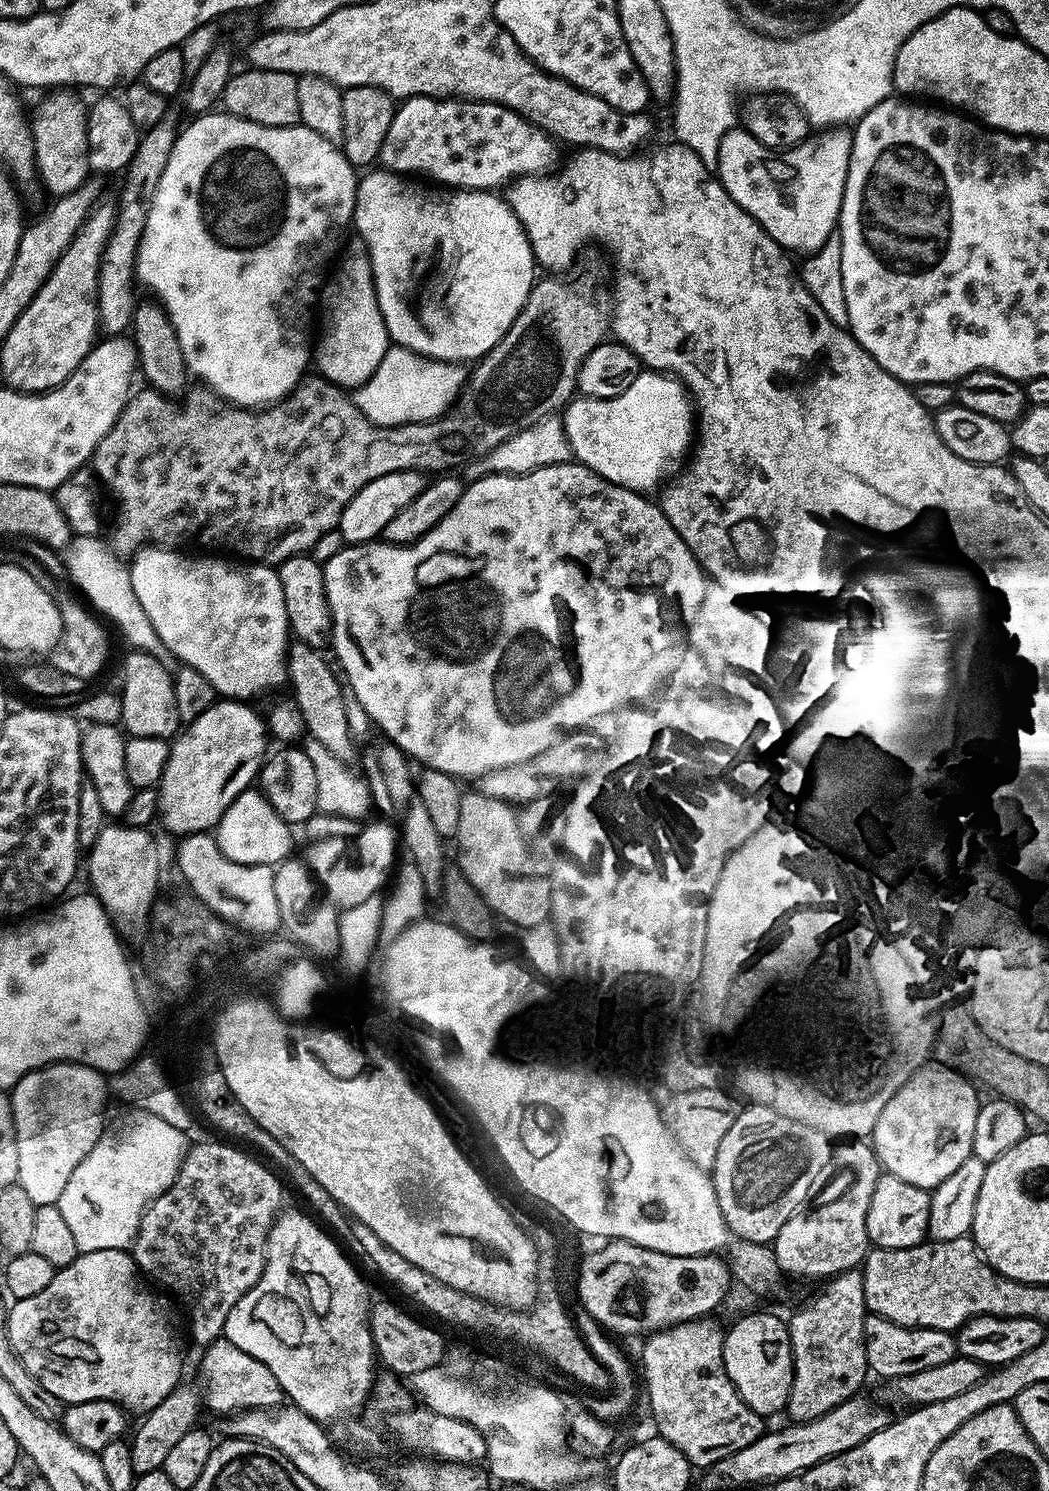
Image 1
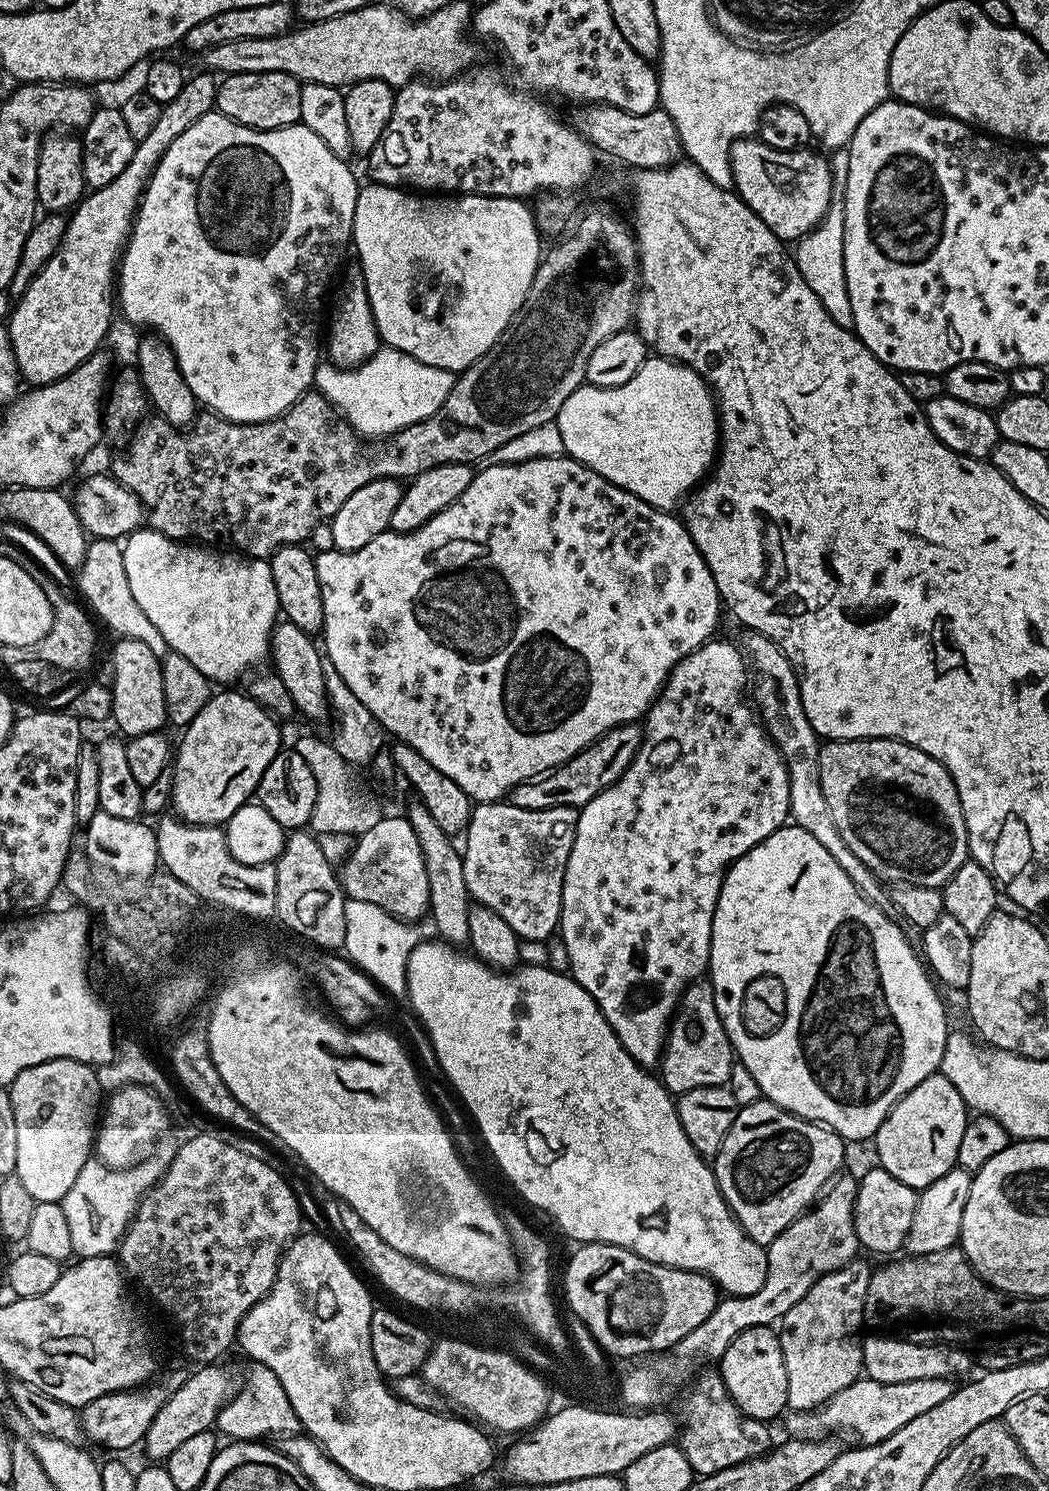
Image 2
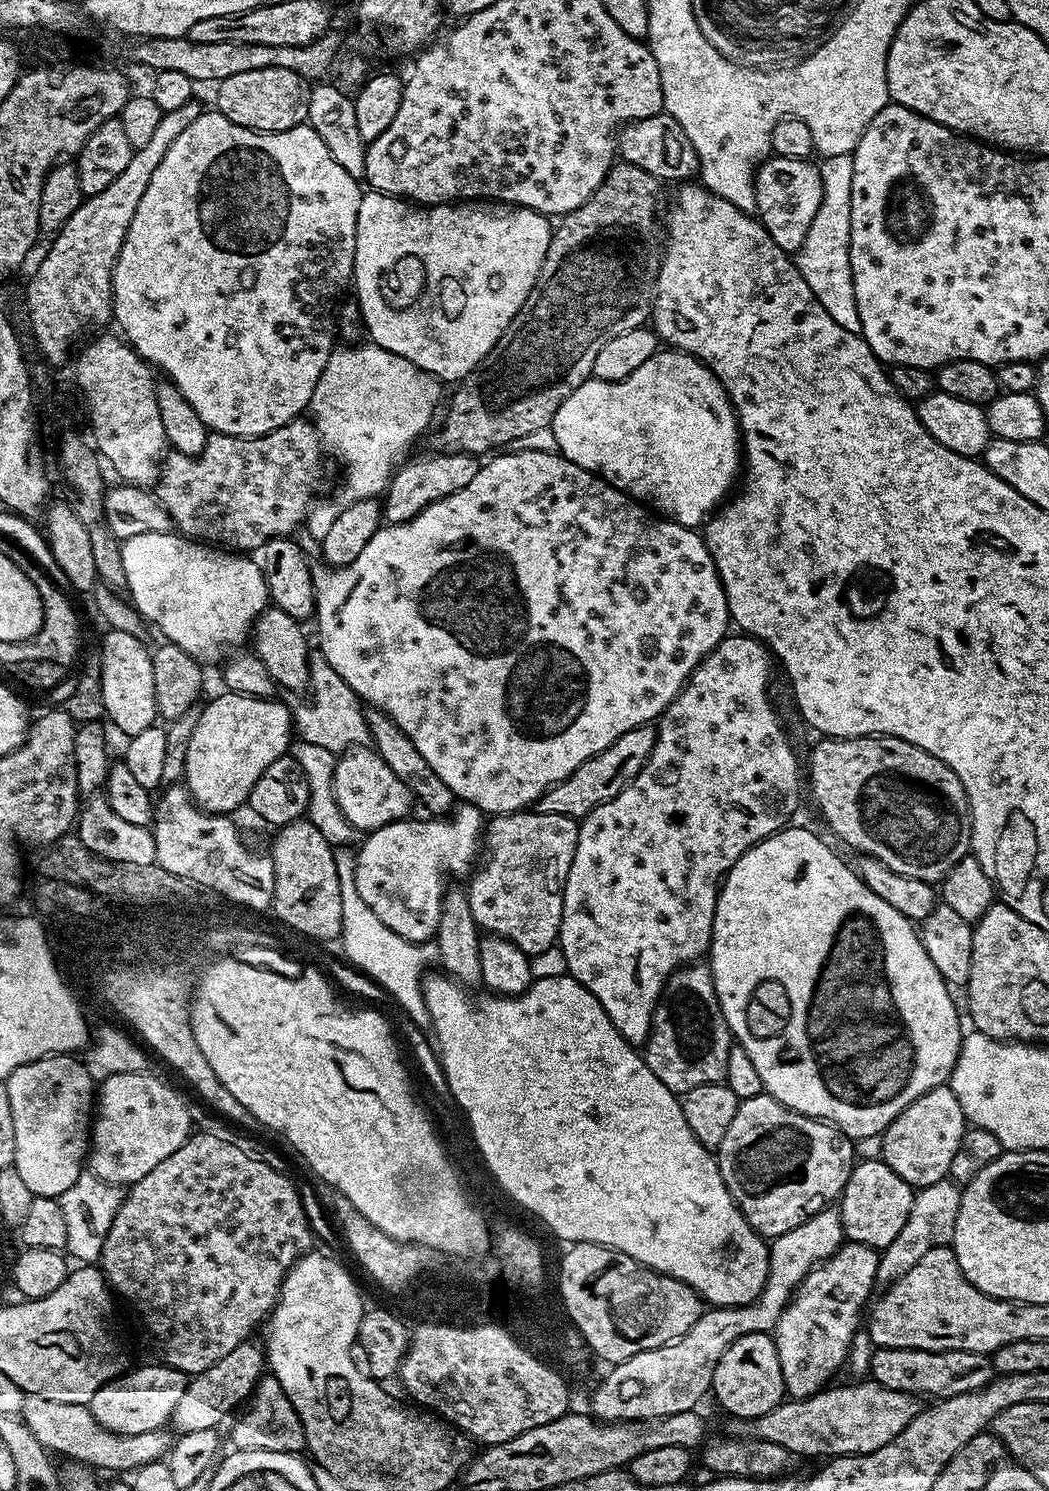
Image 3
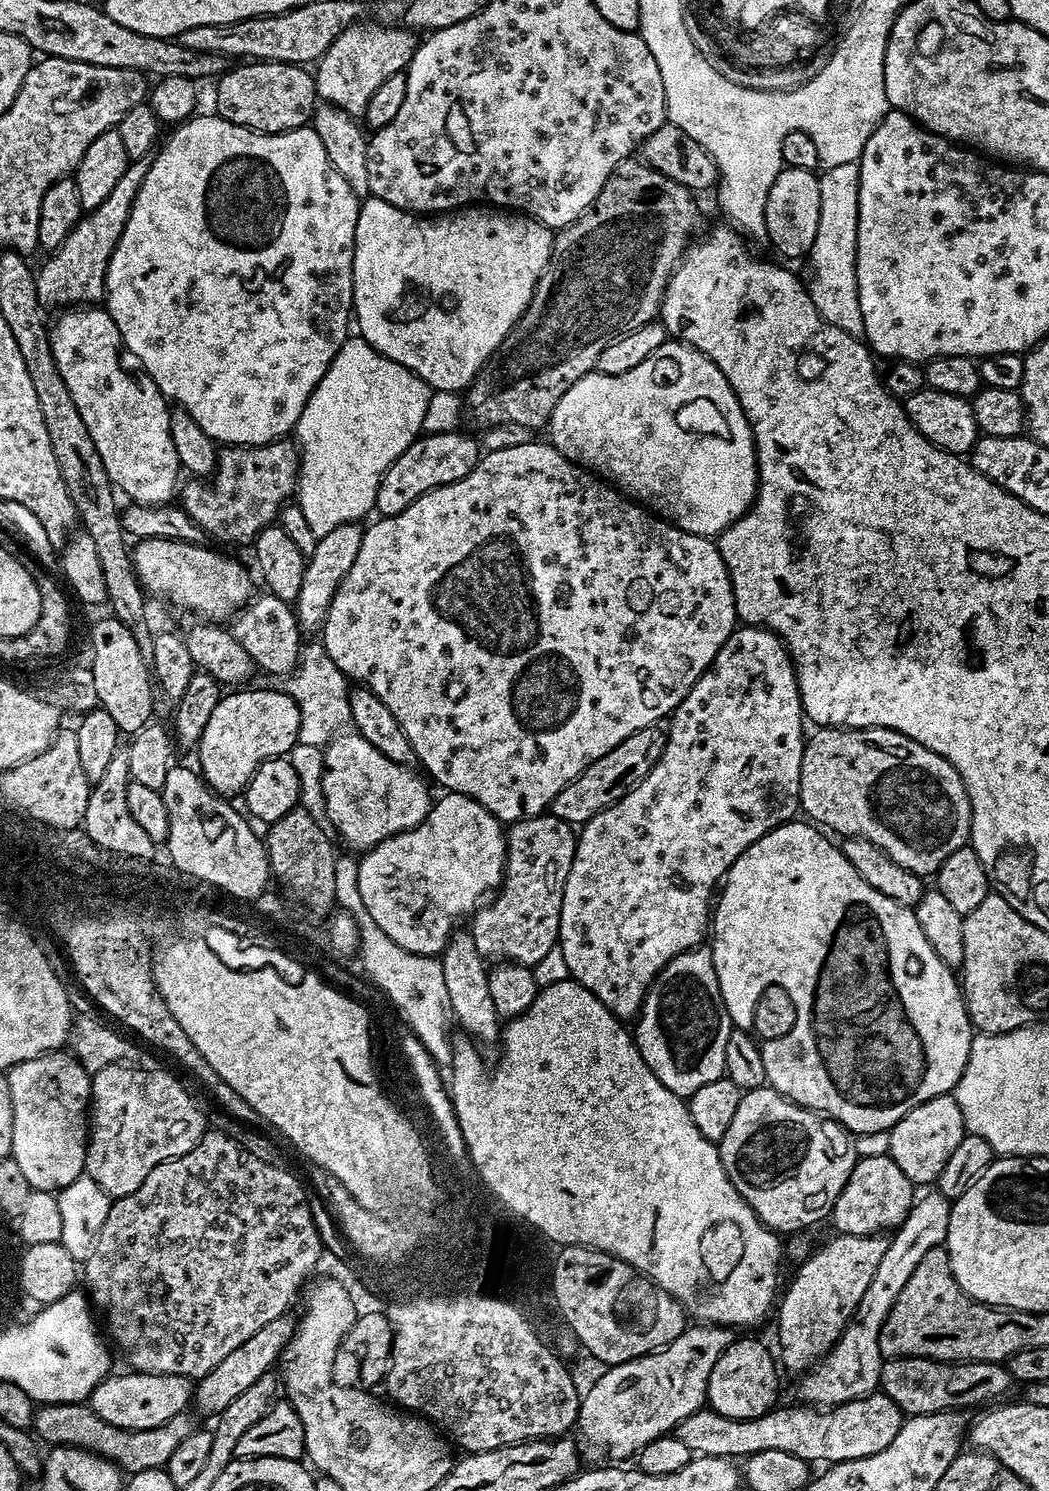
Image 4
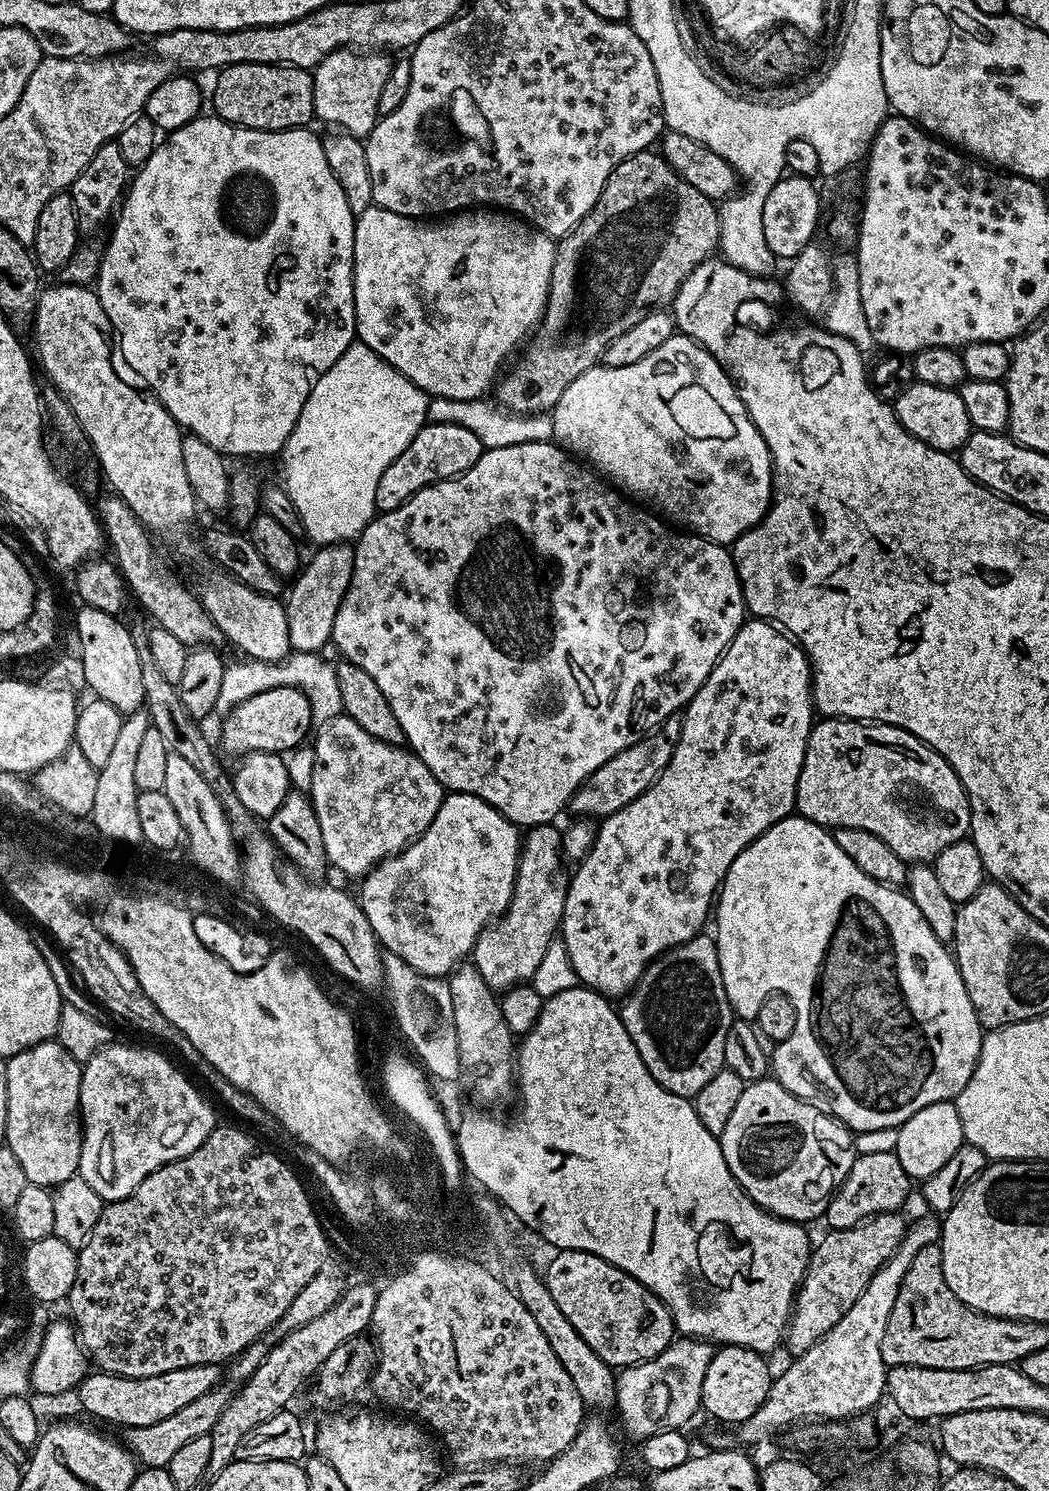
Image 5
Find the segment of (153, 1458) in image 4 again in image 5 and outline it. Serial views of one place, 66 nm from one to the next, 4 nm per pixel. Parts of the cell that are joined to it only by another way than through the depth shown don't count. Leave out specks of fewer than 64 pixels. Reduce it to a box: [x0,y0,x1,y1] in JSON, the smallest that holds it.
[122,1386,233,1468]

